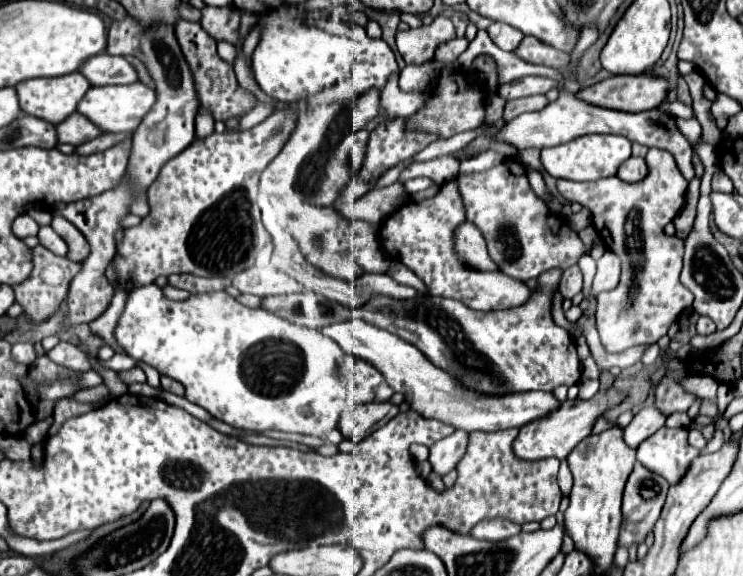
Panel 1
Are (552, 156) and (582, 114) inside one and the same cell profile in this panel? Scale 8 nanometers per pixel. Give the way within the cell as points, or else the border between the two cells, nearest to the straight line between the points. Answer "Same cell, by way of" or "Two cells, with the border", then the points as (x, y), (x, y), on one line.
Two cells, with the border (540, 150), (547, 147), (556, 147), (557, 145), (568, 143), (577, 137), (592, 134), (623, 135), (623, 137), (627, 137), (632, 142)

